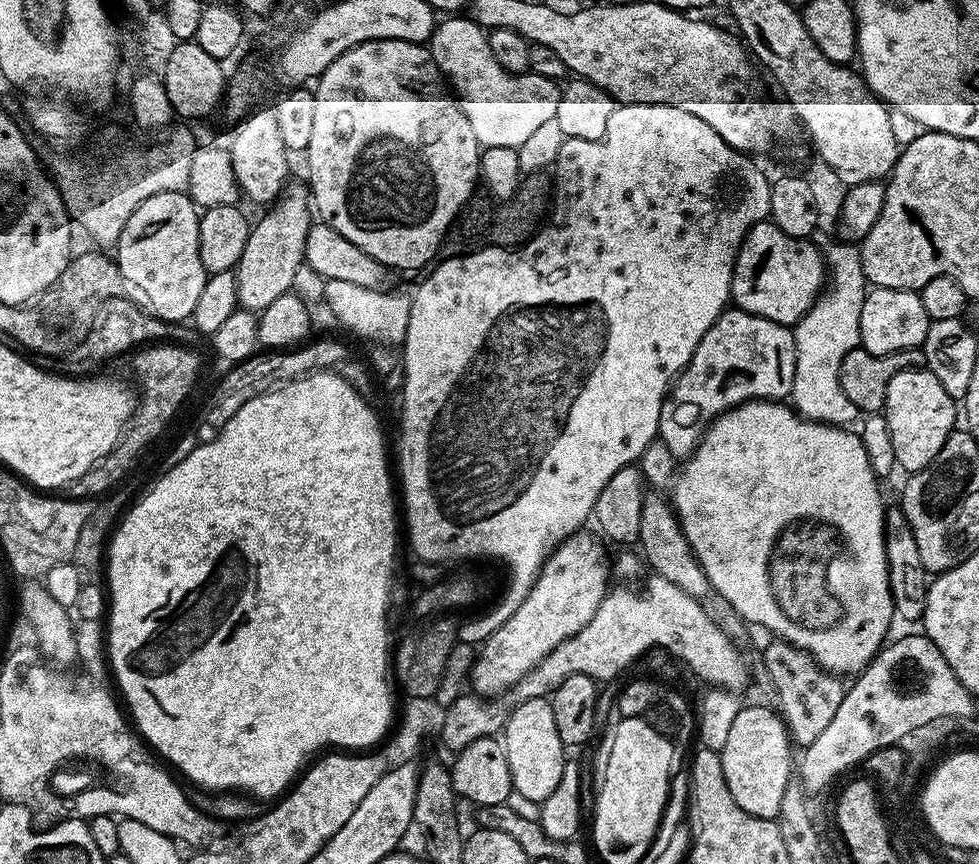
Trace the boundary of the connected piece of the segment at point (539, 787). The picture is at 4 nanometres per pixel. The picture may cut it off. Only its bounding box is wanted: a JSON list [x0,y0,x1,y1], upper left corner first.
[502,696,566,805]

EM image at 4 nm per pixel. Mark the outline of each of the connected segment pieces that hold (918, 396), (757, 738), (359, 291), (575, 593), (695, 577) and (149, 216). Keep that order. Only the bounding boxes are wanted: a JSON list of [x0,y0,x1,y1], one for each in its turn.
[[882,368,958,474],[720,707,794,820],[324,280,411,346],[470,530,610,698],[637,490,713,602],[114,192,209,322]]

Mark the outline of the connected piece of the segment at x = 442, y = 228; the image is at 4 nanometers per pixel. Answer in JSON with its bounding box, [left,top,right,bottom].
[306,40,482,270]

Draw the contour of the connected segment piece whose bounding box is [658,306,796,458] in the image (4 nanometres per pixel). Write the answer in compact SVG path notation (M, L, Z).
M735 306L725 308L723 314L702 334L702 342L698 342L698 350L690 358L690 362L676 377L669 387L668 395L662 402L660 415L660 431L658 438L666 442L670 454L678 458L691 456L692 451L700 445L704 432L717 420L723 412L745 404L748 400L783 401L791 397L794 386L794 370L796 369L796 333L789 325L770 322L770 318L762 318L758 314L750 314Z

